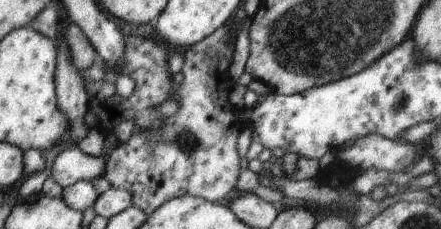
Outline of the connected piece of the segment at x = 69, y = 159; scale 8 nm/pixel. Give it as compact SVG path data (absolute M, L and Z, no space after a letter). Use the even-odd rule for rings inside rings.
M77 146L69 147L65 148L56 156L50 176L52 176L63 188L81 180L92 182L95 178L99 178L103 175L105 163L106 161L104 160L103 155L93 157L88 153L83 153Z

